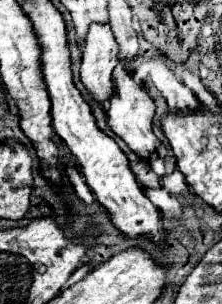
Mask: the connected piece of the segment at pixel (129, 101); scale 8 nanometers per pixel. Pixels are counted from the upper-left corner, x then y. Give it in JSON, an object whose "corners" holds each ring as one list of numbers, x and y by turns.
{"corners":[[118,60,118,66,112,72,112,82,114,82,114,92,108,100,108,126,118,134,140,158,148,160,150,152,156,152,156,136,152,130,152,118,154,118,154,100,142,88,136,84,132,74,124,68,124,62]]}

